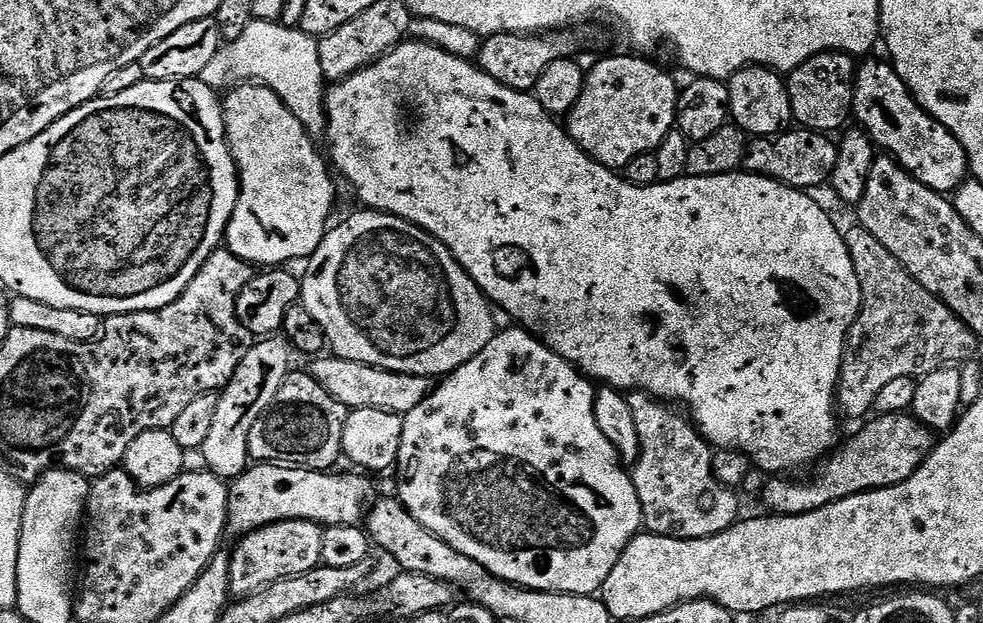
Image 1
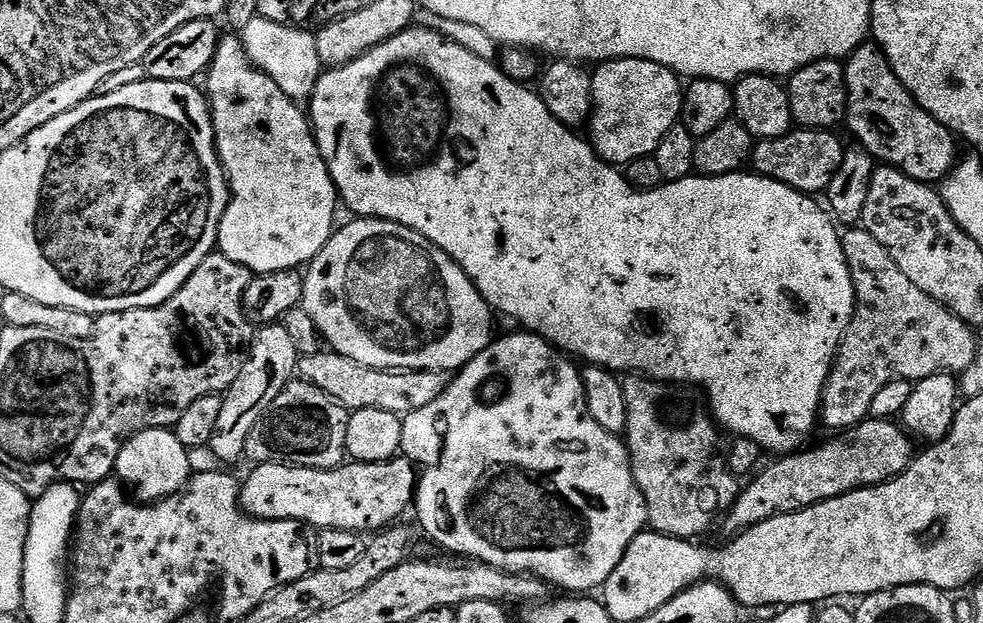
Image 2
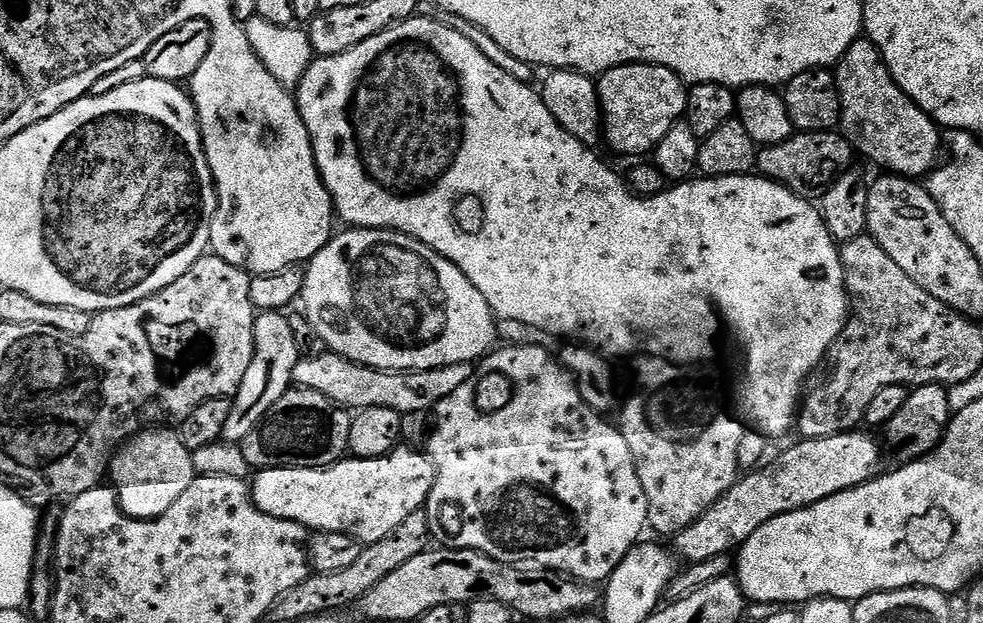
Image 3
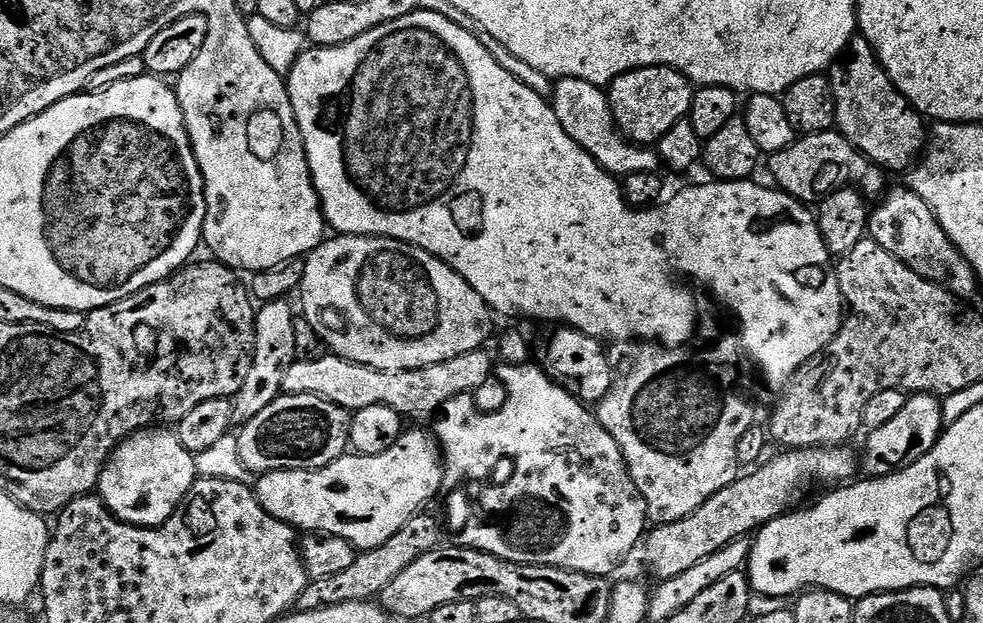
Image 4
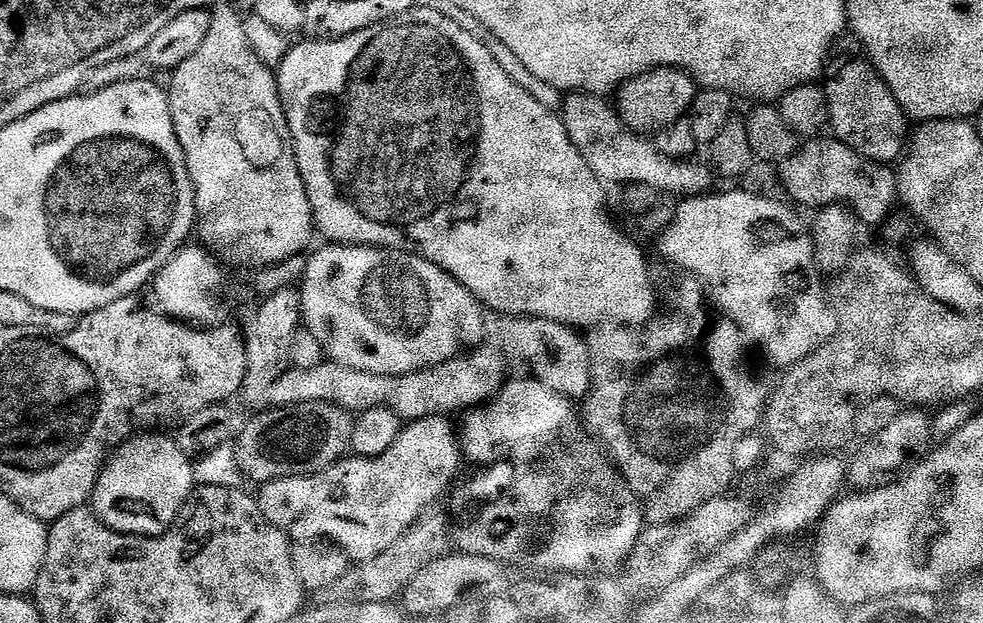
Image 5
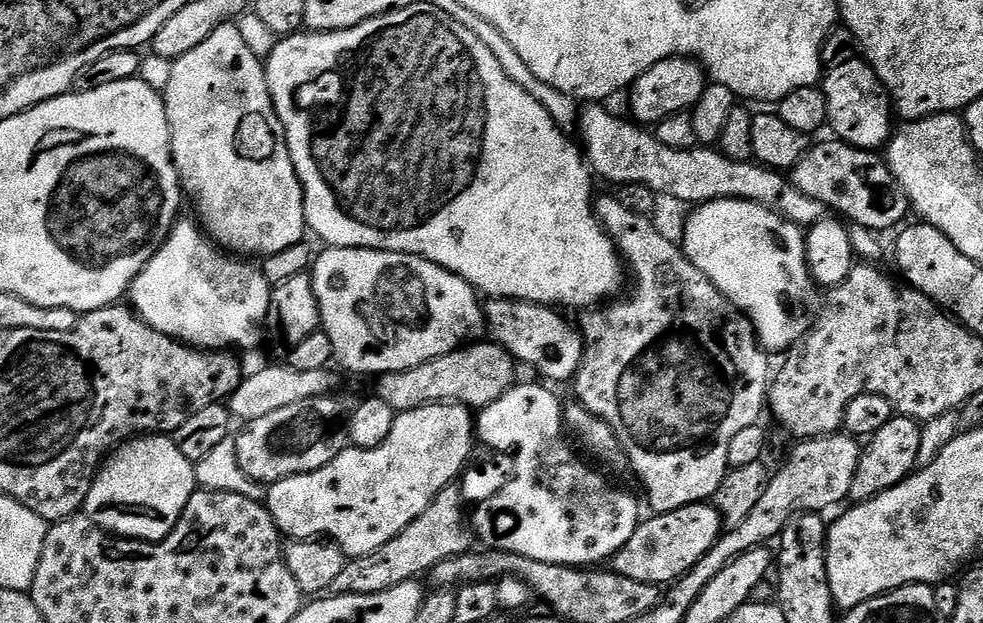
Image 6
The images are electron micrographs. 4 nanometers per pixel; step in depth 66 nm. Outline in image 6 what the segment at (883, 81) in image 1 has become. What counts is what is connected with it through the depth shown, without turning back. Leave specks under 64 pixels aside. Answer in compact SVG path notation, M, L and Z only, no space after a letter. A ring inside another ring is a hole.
M850 58L848 62L844 62L836 67L834 67L828 74L823 77L822 80L822 91L824 97L827 99L827 114L828 114L828 123L829 129L833 129L836 132L835 135L839 137L839 139L845 140L847 144L852 144L855 148L862 148L865 150L880 150L887 145L888 139L892 136L894 131L894 123L892 124L892 120L894 121L894 109L891 105L891 96L886 91L883 82L878 78L876 71L873 70L871 66L869 66L868 62L862 58L857 58L857 60L852 60L856 58Z

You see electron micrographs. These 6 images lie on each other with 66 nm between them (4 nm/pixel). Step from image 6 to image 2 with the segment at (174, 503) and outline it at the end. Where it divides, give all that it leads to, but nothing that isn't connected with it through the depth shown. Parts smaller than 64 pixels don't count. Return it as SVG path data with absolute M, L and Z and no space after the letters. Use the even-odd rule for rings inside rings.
M151 428L134 434L134 438L125 442L122 454L118 454L115 475L137 501L155 502L180 491L188 483L191 472L188 449L178 442L175 431L172 428Z

